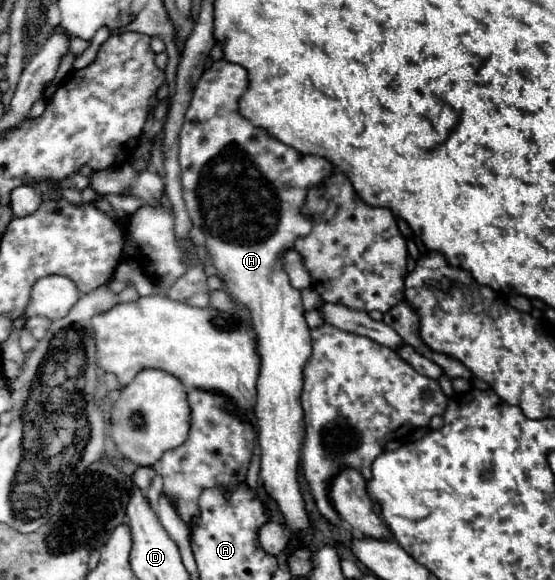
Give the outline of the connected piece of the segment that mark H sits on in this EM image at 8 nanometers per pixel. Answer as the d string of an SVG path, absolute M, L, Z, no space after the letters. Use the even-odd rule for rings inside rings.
M225 59L221 61L215 61L199 79L197 87L195 87L195 93L193 93L193 99L191 99L191 105L185 113L185 125L181 129L181 135L179 135L179 143L181 143L181 151L179 151L179 163L181 163L181 181L183 181L183 195L185 195L185 203L187 203L187 211L191 215L191 221L195 227L203 227L207 231L207 251L211 255L211 261L217 269L219 275L223 275L223 283L229 291L229 295L241 303L243 307L249 309L251 313L251 321L253 321L253 329L257 333L257 339L259 339L259 355L261 355L261 373L259 373L259 381L257 381L257 405L255 405L255 417L257 417L257 425L259 425L259 449L261 449L261 479L263 479L263 485L267 489L267 493L277 501L279 505L279 511L283 513L289 529L295 533L295 535L301 535L305 541L309 541L311 537L311 527L309 527L309 519L307 519L307 513L305 513L305 505L303 505L303 497L301 497L301 491L299 491L299 483L297 483L297 469L299 469L299 457L301 457L301 443L303 443L303 409L301 409L301 391L303 391L303 367L307 365L307 359L311 357L311 329L305 321L305 309L303 309L303 301L301 301L301 293L297 289L293 289L293 285L289 283L289 275L285 273L283 269L283 261L279 255L283 255L285 251L293 249L295 241L299 237L307 237L309 235L309 229L313 229L313 221L309 215L301 215L301 209L305 205L305 197L307 197L307 191L311 187L321 187L333 173L333 165L323 159L323 157L317 157L317 155L303 155L299 151L295 151L293 147L277 141L275 137L271 137L265 129L259 129L255 125L251 125L245 117L241 117L239 113L239 99L241 95L245 93L249 85L249 79L247 79L247 69L243 69L241 65L237 63L229 63Z

